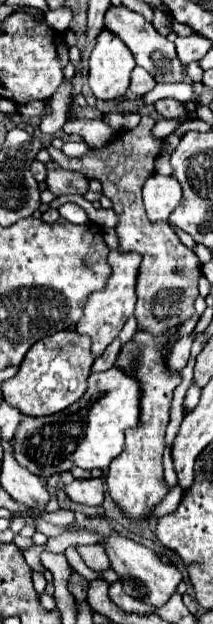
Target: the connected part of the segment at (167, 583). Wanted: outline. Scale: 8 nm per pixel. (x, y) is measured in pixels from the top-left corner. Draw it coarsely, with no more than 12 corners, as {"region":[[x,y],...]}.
{"region":[[100,517],[68,531],[100,535],[124,593],[160,607],[182,581],[174,565]]}

